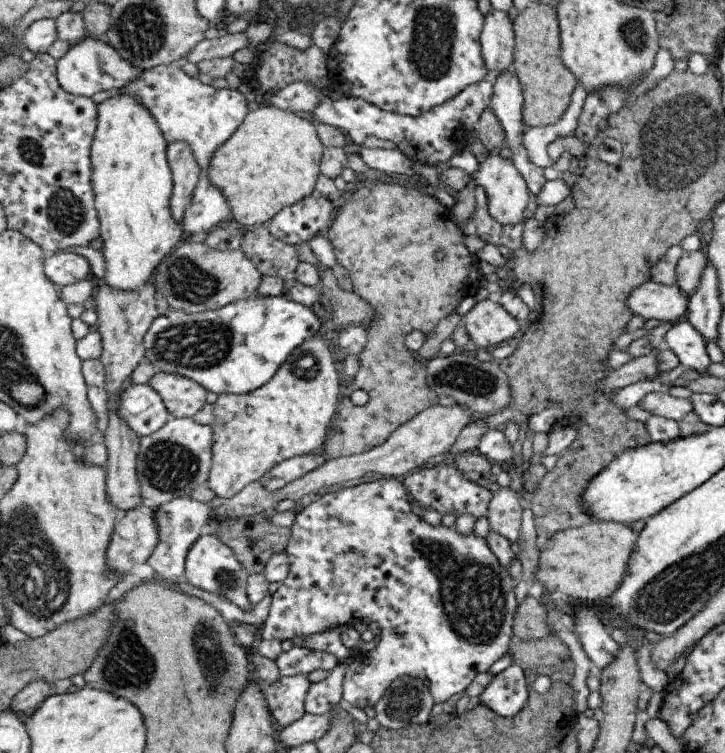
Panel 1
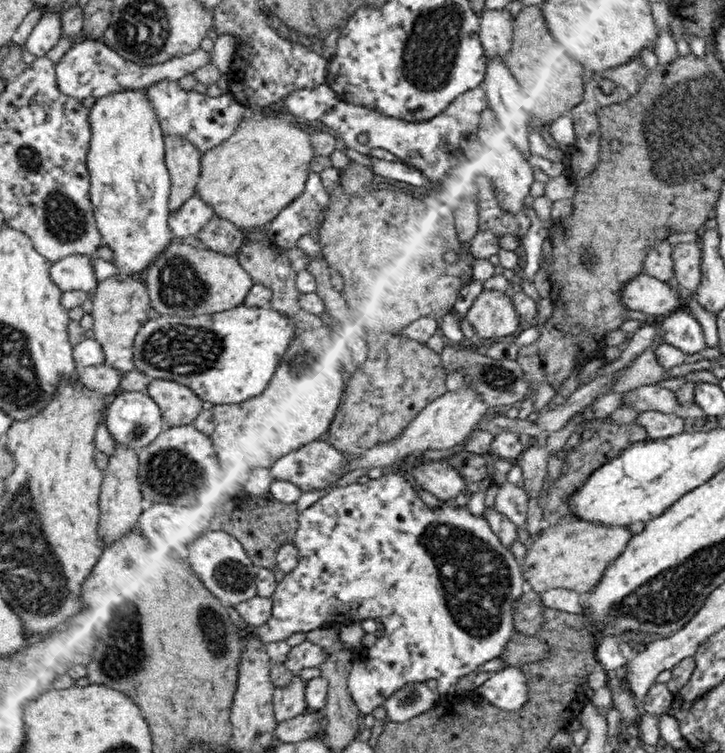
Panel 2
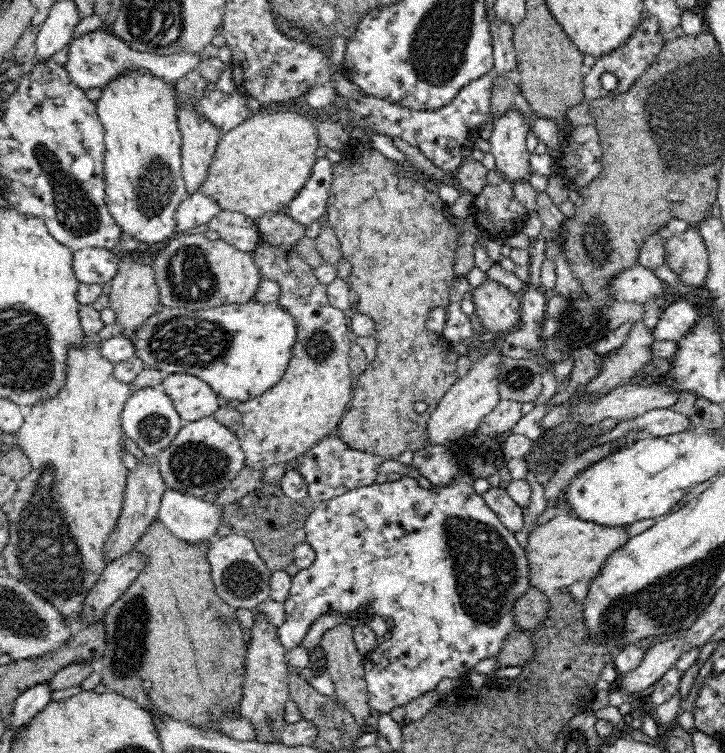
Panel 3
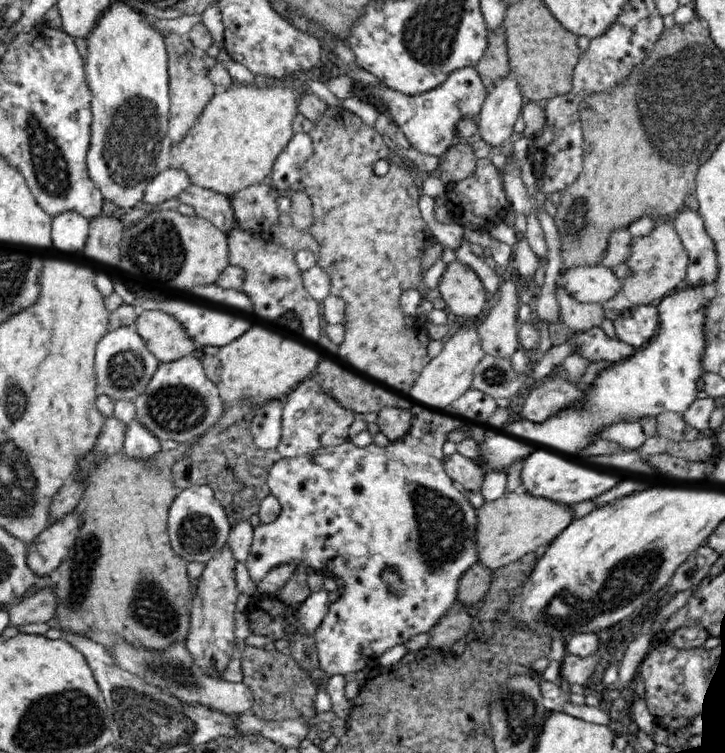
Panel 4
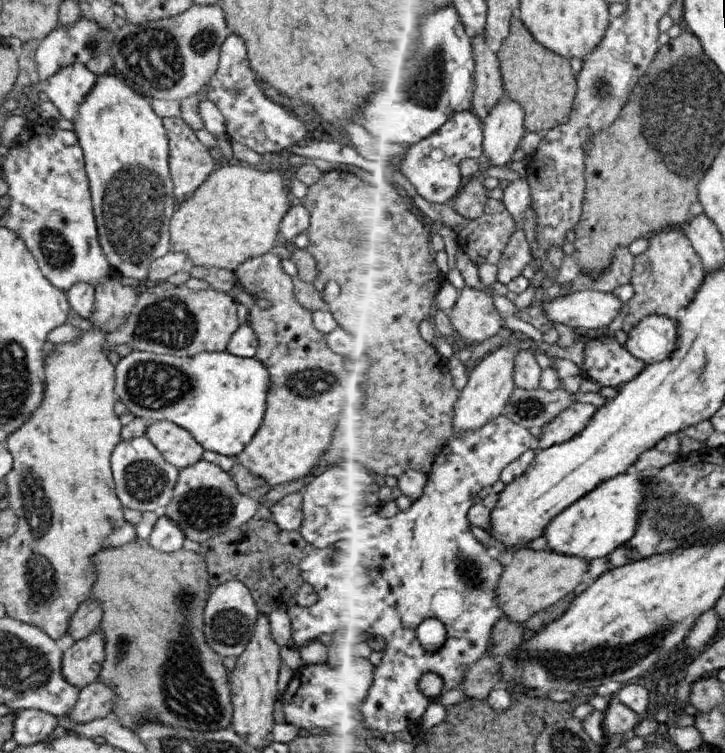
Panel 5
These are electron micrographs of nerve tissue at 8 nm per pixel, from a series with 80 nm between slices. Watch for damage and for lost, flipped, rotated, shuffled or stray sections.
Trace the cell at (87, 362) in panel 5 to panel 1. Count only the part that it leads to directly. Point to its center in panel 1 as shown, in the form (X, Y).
(58, 523)

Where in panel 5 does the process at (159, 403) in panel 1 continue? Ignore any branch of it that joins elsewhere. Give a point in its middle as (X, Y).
(145, 482)

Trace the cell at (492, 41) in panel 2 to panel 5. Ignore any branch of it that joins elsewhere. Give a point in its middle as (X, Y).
(502, 6)

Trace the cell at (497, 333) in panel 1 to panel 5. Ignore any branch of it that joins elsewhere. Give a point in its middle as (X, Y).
(474, 317)

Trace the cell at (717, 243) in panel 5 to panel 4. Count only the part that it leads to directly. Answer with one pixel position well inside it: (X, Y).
(701, 267)

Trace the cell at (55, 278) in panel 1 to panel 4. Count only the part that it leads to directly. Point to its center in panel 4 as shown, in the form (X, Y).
(71, 232)

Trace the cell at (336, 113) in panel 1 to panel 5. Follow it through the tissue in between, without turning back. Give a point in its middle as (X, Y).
(431, 167)

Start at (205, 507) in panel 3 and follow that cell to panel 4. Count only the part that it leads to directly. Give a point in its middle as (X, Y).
(141, 444)

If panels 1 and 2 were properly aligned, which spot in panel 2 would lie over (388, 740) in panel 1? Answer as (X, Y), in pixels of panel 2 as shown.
(393, 735)

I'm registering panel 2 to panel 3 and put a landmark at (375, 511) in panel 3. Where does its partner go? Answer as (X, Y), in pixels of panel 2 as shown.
(366, 512)

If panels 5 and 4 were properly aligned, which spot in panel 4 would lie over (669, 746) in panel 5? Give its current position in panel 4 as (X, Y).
(619, 708)

